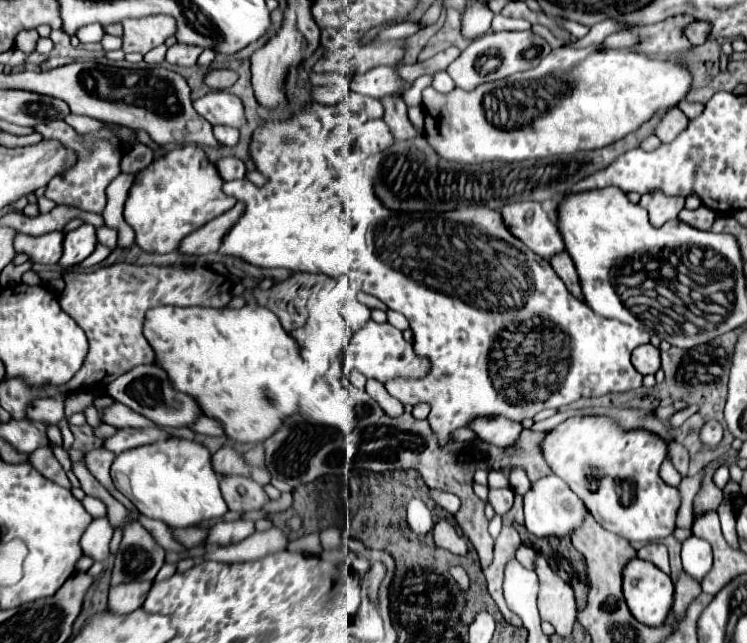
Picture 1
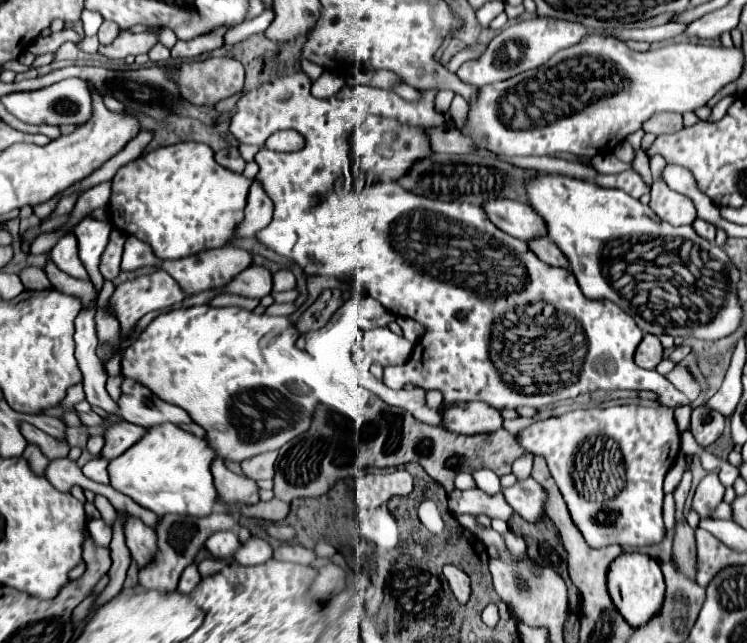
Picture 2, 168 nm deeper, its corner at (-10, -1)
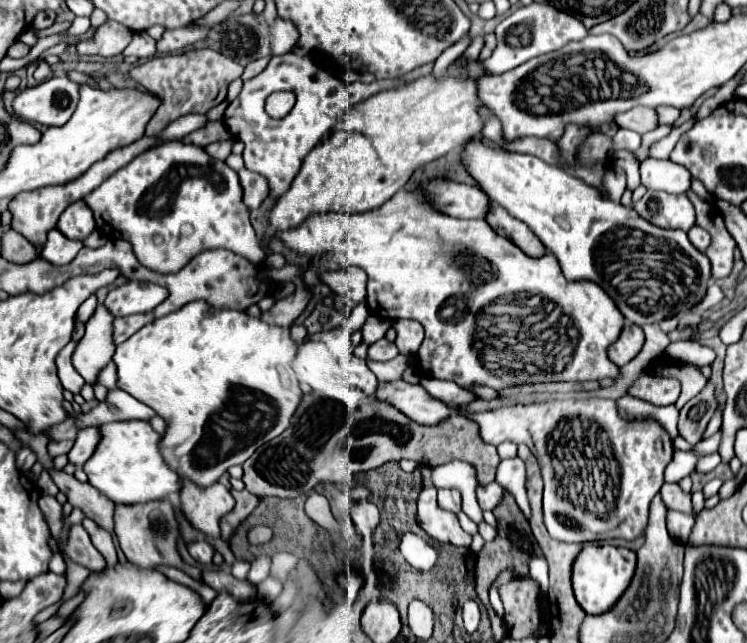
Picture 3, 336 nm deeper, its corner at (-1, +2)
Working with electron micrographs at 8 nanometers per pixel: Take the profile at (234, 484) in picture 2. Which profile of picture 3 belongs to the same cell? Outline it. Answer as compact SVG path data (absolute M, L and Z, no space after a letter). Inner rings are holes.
M182 482L180 510L186 520L204 536L220 536L220 518L234 508L234 498L226 486L216 482L208 488L198 488L192 482Z

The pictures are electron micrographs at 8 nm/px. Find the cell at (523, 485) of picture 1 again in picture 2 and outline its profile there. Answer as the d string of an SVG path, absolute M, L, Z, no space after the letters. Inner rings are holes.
M525 455L525 457L517 459L513 465L513 475L517 477L517 481L525 481L531 475L531 467L533 467L533 457Z

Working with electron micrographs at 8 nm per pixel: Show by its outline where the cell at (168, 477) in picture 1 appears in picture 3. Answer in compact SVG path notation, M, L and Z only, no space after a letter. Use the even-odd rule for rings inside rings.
M144 420L110 422L100 426L100 442L82 466L88 474L88 484L106 494L114 504L138 504L150 500L164 500L170 492L180 490L180 478L172 472L158 450L160 434Z

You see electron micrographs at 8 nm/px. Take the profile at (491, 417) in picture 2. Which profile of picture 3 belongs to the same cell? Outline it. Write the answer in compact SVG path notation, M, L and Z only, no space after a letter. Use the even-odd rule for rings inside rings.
M404 380L378 382L376 398L398 408L418 424L436 424L442 418L454 416L448 404L432 398L420 384L408 384Z

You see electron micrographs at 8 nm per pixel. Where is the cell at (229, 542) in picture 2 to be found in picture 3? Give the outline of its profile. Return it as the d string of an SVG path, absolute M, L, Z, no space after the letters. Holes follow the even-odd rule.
M204 540L194 542L194 544L188 546L188 552L190 552L190 556L192 556L196 562L200 562L200 564L204 564L204 566L210 566L210 564L212 564L214 550L212 550L212 546L210 546L208 542L204 542Z

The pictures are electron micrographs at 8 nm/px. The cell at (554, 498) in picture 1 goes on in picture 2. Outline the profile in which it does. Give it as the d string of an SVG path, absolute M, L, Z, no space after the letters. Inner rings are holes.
M533 477L519 481L509 489L503 489L503 493L515 513L519 513L525 521L539 523L545 517L547 491Z

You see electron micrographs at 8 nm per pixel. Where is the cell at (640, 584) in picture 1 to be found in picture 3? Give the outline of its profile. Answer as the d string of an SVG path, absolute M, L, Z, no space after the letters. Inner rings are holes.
M582 544L582 550L572 564L572 590L578 606L586 610L586 614L602 614L602 610L612 606L618 600L618 594L626 590L626 582L630 582L634 574L634 562L636 554L628 548Z

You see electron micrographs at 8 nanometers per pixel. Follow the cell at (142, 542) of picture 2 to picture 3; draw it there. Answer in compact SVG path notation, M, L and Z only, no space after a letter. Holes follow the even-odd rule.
M48 470L50 478L54 480L54 484L58 486L58 490L62 494L66 494L68 502L74 508L80 508L84 512L86 518L94 520L100 528L114 532L114 524L112 524L112 514L114 514L114 502L110 502L102 492L94 490L88 482L82 484L78 482L74 476L68 476L62 470Z

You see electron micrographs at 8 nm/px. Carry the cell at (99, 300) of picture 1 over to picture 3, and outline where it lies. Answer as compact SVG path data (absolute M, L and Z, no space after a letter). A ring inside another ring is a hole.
M126 282L120 288L114 288L108 292L104 306L112 316L130 316L136 312L150 312L154 310L164 298L168 296L168 290L158 284L146 284L146 282Z

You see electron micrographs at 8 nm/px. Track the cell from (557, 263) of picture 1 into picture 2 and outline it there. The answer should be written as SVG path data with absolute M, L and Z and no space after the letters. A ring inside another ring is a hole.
M539 237L535 241L529 241L531 249L535 251L535 255L545 261L547 265L555 265L555 267L565 267L565 269L571 269L569 265L569 259L561 253L561 249L549 239L549 237Z

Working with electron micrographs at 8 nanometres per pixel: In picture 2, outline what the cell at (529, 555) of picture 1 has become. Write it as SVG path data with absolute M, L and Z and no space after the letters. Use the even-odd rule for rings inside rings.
M505 533L505 541L507 541L507 547L509 547L509 551L511 553L515 553L515 555L527 555L527 545L525 545L525 541L519 537L519 535L515 535L515 533Z

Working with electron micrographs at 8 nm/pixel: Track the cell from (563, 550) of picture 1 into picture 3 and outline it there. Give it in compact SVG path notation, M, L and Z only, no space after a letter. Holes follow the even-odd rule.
M508 490L504 492L502 502L492 512L494 512L494 516L498 520L498 536L492 542L486 542L482 546L482 550L476 554L476 594L478 594L478 600L480 600L482 608L486 610L486 614L490 614L488 592L490 592L490 586L494 584L494 580L498 578L498 574L502 570L512 568L516 578L524 578L524 566L526 566L528 558L542 554L538 550L538 544L534 542L534 538L530 534L530 524L524 520L520 508L514 502L514 496Z

